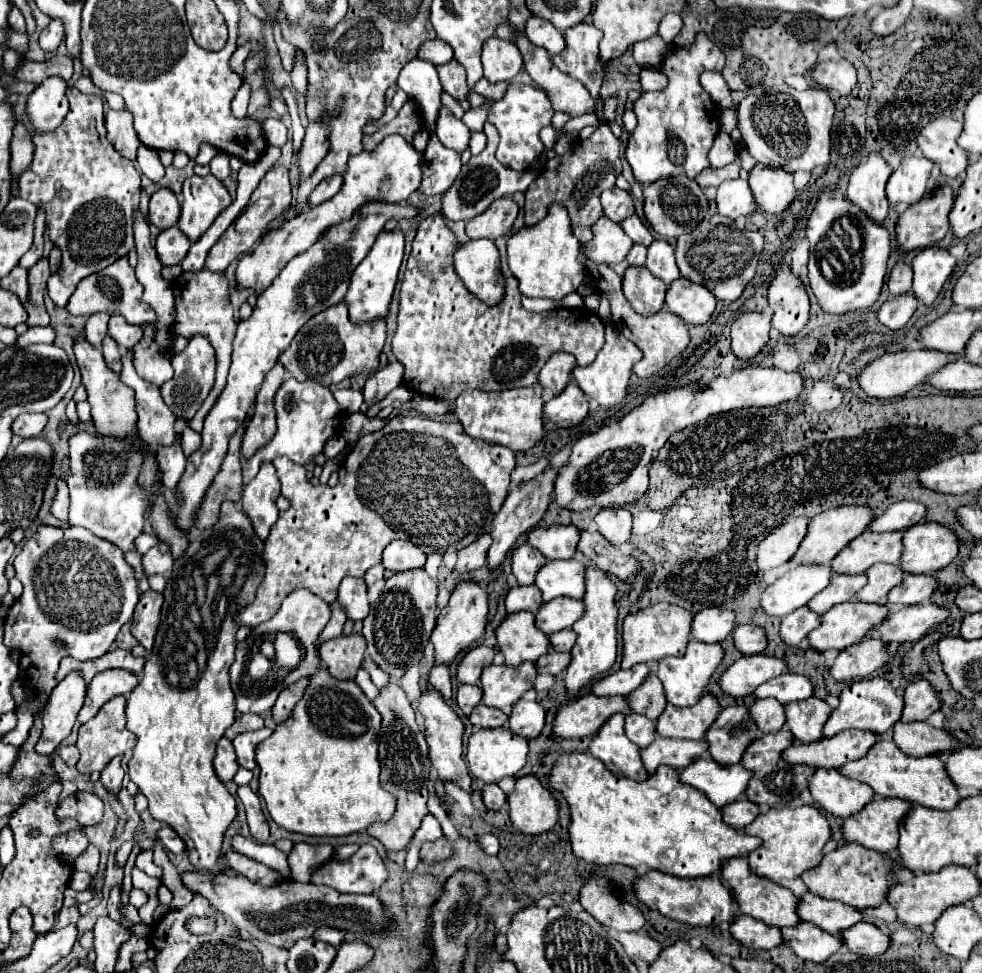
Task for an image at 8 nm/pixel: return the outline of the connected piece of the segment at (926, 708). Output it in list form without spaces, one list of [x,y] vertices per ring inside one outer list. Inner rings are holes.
[[[925,679],[911,683],[904,691],[904,707],[900,721],[905,723],[914,721],[927,721],[933,711],[939,709],[939,699],[935,691]]]

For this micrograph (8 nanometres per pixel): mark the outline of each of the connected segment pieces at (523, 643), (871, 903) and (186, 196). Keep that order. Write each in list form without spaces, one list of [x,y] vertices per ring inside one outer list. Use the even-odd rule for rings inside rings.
[[[529,611],[507,615],[495,629],[495,635],[507,665],[519,665],[523,661],[535,663],[549,647],[549,639],[535,627],[535,615]]]
[[[845,843],[841,849],[835,849],[827,853],[821,863],[813,869],[807,869],[801,879],[805,881],[807,889],[815,895],[821,895],[825,899],[833,901],[843,901],[847,905],[853,905],[855,909],[867,909],[867,907],[877,907],[893,883],[889,879],[891,863],[887,861],[885,855],[879,855],[871,849],[863,849],[861,845],[855,843]]]
[[[193,175],[183,183],[181,217],[177,225],[191,241],[197,241],[227,205],[231,205],[231,197],[219,179],[213,175]]]

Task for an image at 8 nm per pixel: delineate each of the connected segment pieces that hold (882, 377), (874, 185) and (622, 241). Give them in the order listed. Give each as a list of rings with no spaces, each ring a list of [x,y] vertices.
[[[929,349],[887,353],[887,355],[883,355],[883,357],[873,359],[867,367],[863,367],[861,373],[857,375],[857,383],[859,383],[861,391],[865,391],[869,397],[875,397],[875,399],[901,397],[901,395],[909,393],[915,385],[923,383],[931,373],[935,373],[935,369],[943,367],[943,365],[949,363],[951,359],[955,359],[955,355],[939,353],[939,351],[929,351]]]
[[[873,151],[867,161],[853,169],[849,177],[847,197],[869,217],[875,217],[875,221],[883,221],[887,217],[889,203],[885,197],[885,183],[891,171],[891,165],[881,157],[881,153]]]
[[[601,217],[597,223],[593,223],[591,233],[591,241],[587,241],[581,251],[587,259],[597,263],[619,263],[625,259],[627,251],[633,245],[633,241],[623,233],[621,225],[613,223],[607,217]]]

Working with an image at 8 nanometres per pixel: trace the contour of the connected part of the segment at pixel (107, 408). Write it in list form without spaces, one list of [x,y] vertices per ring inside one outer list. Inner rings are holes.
[[[83,335],[75,337],[75,359],[79,365],[79,371],[83,375],[83,385],[87,389],[89,395],[89,405],[91,405],[91,417],[93,423],[97,427],[97,433],[103,435],[113,435],[119,439],[131,439],[135,445],[139,445],[137,437],[135,437],[135,421],[137,421],[137,413],[135,413],[135,399],[133,399],[133,389],[123,385],[119,375],[113,373],[107,365],[105,359],[101,355],[99,349],[95,349]]]

